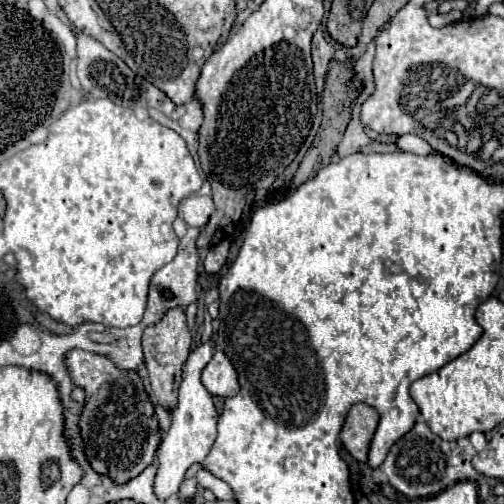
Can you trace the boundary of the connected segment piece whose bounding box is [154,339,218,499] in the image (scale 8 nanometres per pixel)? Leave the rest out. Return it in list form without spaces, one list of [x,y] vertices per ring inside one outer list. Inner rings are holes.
[[[214,339],[200,343],[192,353],[188,355],[184,369],[182,369],[182,383],[180,383],[180,397],[178,397],[178,407],[172,413],[172,425],[160,445],[162,455],[158,459],[158,475],[156,475],[156,497],[158,499],[168,499],[176,495],[180,483],[184,481],[184,473],[194,465],[202,463],[206,455],[212,449],[212,443],[216,441],[216,423],[218,423],[218,413],[212,401],[212,395],[206,391],[206,387],[200,381],[202,369],[208,365],[208,361],[214,355]]]

